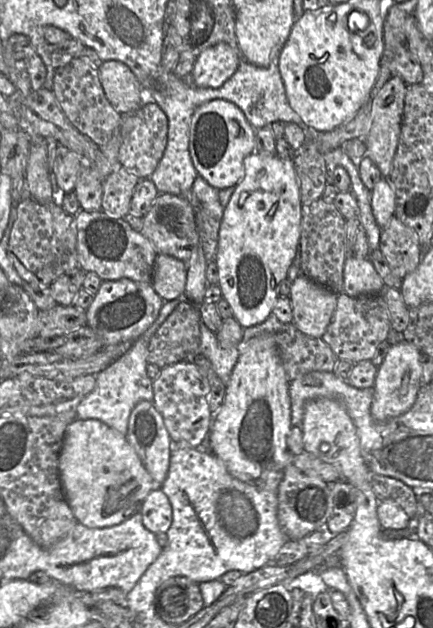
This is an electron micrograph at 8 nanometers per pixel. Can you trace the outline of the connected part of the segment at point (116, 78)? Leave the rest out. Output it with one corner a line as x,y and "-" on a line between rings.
103,61
99,67
99,79
112,107
125,116
137,111
146,101
142,86
123,62

